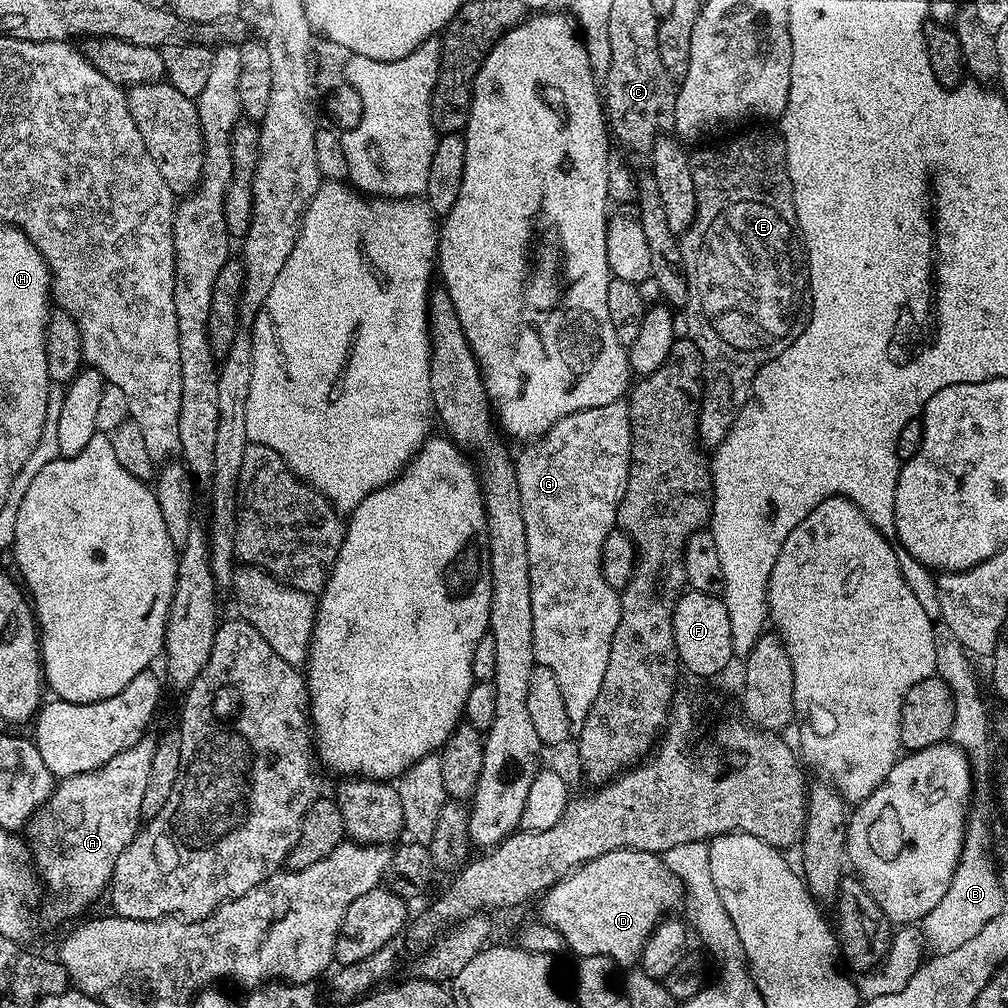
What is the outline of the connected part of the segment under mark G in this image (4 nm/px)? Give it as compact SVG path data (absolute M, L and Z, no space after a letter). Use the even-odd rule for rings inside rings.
M619 399L610 402L610 406L594 406L563 416L551 430L531 441L525 448L528 449L521 456L517 455L514 463L518 490L522 494L522 518L526 518L526 550L530 554L530 602L534 610L534 654L539 667L554 670L554 678L558 678L558 686L562 690L562 702L566 702L566 718L573 729L579 730L586 722L586 714L590 714L590 706L594 706L594 698L598 698L598 690L602 690L602 678L606 678L606 666L610 662L610 642L614 642L614 630L618 630L620 617L620 592L606 582L604 573L600 570L600 563L606 538L617 527L618 506L628 485L628 471L632 461L628 405L623 399Z

